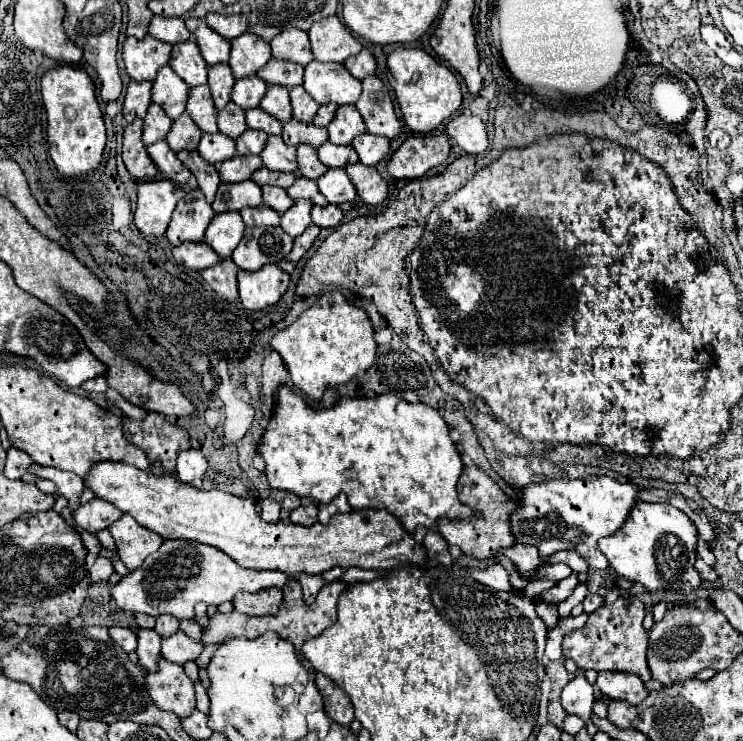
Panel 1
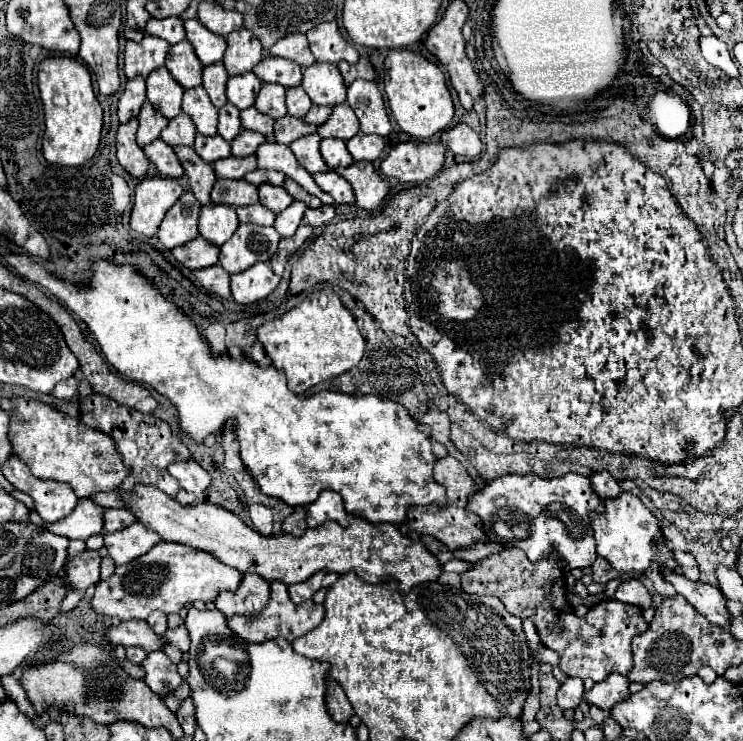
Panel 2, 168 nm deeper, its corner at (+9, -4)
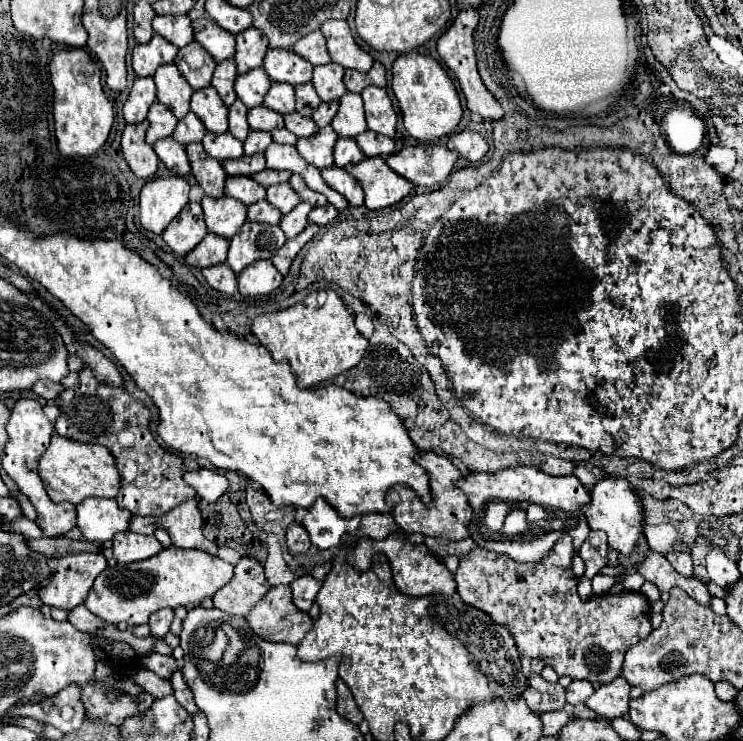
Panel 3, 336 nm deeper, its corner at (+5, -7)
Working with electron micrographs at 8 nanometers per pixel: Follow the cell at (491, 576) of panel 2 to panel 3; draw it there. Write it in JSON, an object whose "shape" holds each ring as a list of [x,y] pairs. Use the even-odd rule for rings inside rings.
{"shape":[[[560,537],[554,543],[554,549],[538,565],[522,565],[512,561],[508,555],[498,555],[494,551],[476,549],[460,561],[456,571],[456,585],[462,601],[476,605],[494,617],[494,621],[510,625],[514,629],[514,641],[518,651],[526,657],[540,657],[546,665],[554,667],[558,675],[568,675],[572,679],[586,679],[590,683],[610,683],[622,675],[624,653],[644,639],[650,631],[650,603],[642,593],[620,593],[620,595],[594,595],[588,601],[582,601],[578,595],[578,579],[572,571],[572,539]]]}

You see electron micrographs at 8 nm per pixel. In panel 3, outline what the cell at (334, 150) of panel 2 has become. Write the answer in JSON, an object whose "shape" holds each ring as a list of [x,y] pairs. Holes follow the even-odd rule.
{"shape":[[[338,139],[334,145],[334,163],[338,167],[346,167],[350,163],[360,163],[364,153],[358,149],[354,139]]]}

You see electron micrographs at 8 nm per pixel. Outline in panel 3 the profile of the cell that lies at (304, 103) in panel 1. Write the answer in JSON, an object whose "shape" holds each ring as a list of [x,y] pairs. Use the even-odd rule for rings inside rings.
{"shape":[[[306,83],[306,85],[298,85],[296,87],[296,113],[304,115],[304,117],[310,117],[312,111],[320,105],[320,97],[316,95],[312,83]]]}

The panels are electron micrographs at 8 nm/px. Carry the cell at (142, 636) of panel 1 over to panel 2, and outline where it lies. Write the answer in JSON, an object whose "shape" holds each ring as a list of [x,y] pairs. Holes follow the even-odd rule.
{"shape":[[[150,652],[150,656],[144,660],[146,678],[144,682],[150,686],[152,692],[158,696],[174,692],[182,684],[182,676],[176,670],[176,664],[170,662],[170,658],[164,652]]]}

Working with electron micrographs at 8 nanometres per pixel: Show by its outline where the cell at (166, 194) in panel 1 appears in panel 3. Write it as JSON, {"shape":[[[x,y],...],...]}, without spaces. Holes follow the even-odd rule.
{"shape":[[[156,177],[140,191],[140,223],[152,233],[162,233],[166,225],[188,203],[190,185],[182,177]]]}

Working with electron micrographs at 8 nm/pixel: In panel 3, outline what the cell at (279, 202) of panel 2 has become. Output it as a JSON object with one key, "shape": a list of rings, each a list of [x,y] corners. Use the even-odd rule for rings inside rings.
{"shape":[[[278,183],[266,189],[266,201],[280,209],[282,213],[290,213],[300,203],[300,197],[290,187],[290,183]]]}

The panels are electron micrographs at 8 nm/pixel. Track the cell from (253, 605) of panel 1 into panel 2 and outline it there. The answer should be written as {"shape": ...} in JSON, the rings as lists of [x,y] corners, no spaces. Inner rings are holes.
{"shape":[[[246,572],[238,590],[218,594],[214,604],[226,616],[234,616],[234,614],[248,616],[248,614],[256,614],[258,610],[262,610],[268,598],[270,598],[270,584],[262,576],[258,574],[254,576]]]}

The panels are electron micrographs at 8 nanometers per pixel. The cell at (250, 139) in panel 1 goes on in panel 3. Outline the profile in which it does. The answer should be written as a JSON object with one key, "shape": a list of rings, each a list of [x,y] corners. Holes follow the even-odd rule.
{"shape":[[[250,131],[248,139],[244,141],[244,155],[254,155],[260,151],[266,151],[266,147],[272,143],[270,133],[266,131]]]}

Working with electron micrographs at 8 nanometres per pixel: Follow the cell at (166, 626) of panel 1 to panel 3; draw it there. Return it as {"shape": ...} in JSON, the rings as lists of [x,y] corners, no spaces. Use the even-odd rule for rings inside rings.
{"shape":[[[160,609],[156,613],[150,615],[150,633],[154,637],[164,637],[170,631],[170,623],[174,619],[174,611],[172,609]]]}

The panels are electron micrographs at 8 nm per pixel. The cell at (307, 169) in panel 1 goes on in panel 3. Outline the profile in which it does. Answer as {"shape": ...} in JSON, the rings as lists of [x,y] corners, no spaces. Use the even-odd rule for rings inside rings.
{"shape":[[[328,125],[326,129],[318,129],[312,137],[298,139],[296,149],[310,165],[314,165],[318,169],[326,169],[326,167],[334,165],[332,147],[334,147],[336,139],[338,139],[338,135]]]}

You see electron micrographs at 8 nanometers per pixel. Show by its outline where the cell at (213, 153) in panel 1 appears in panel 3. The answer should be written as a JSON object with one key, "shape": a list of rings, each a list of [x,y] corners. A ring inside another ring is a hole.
{"shape":[[[206,133],[202,139],[202,145],[206,149],[206,153],[218,161],[224,159],[238,159],[244,155],[242,151],[242,143],[238,143],[230,133],[224,135],[216,135],[216,133]]]}

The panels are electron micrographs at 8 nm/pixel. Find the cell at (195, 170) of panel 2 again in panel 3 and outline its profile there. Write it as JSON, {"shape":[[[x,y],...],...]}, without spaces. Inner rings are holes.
{"shape":[[[190,143],[190,145],[192,145],[190,165],[192,165],[192,173],[198,185],[204,189],[208,197],[222,197],[226,171],[222,169],[218,161],[214,161],[212,157],[206,157],[206,151],[202,149],[200,143]]]}

